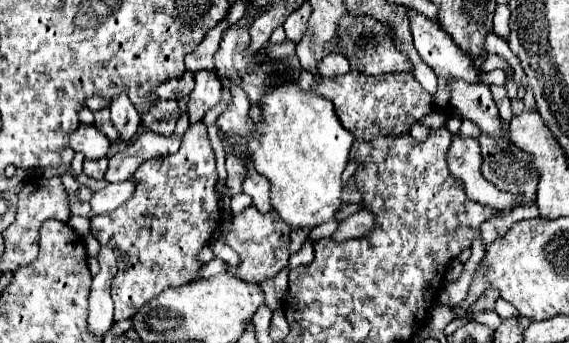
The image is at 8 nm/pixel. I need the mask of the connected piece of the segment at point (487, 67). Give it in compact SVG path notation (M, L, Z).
M489 54L481 68L485 72L489 72L495 69L501 69L505 72L508 78L514 76L514 71L507 63L507 61L504 58L495 54Z

